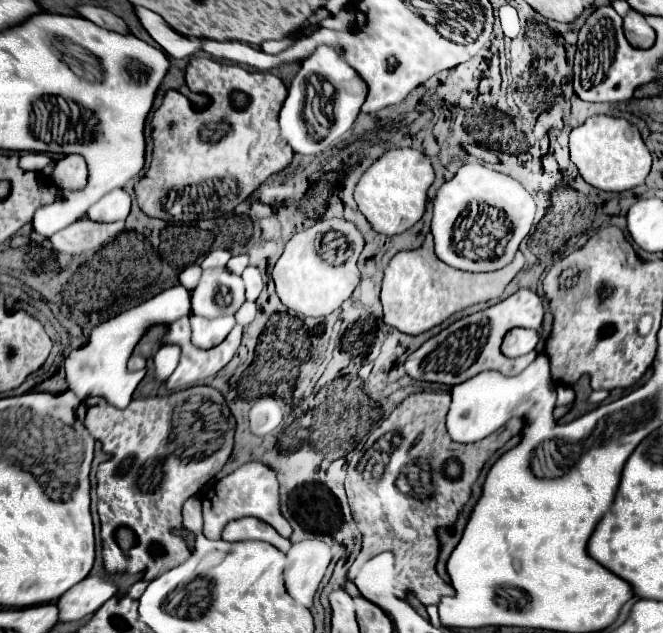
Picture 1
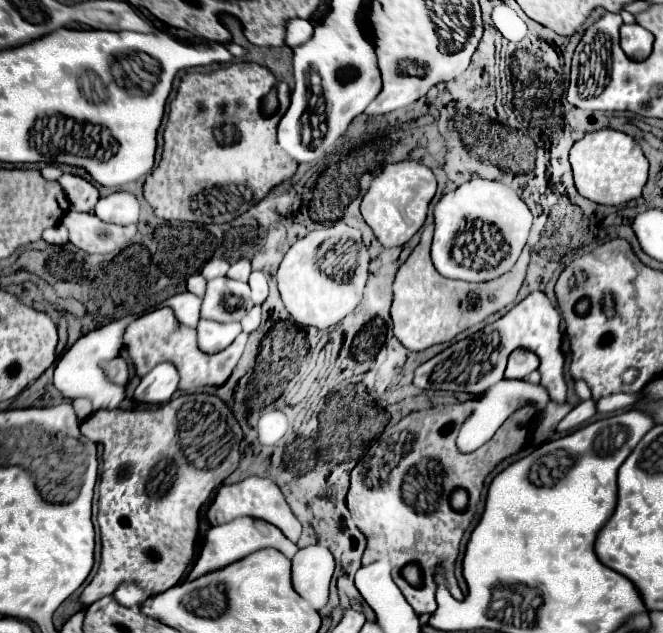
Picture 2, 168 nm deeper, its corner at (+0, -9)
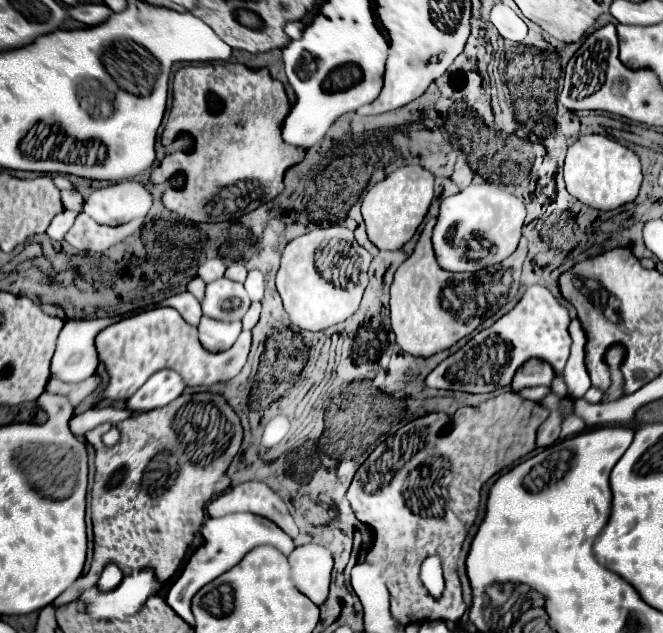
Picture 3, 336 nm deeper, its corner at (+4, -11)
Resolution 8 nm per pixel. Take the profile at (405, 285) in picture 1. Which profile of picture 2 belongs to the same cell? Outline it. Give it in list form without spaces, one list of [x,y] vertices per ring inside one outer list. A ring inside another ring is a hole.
[[[426,224],[422,230],[420,244],[412,250],[408,260],[400,266],[394,280],[394,302],[392,302],[392,322],[394,336],[414,352],[426,350],[434,344],[450,342],[466,328],[480,324],[490,314],[508,308],[514,304],[516,294],[524,282],[524,270],[530,258],[530,248],[524,248],[518,264],[506,274],[490,284],[470,284],[464,280],[444,278],[436,272],[430,260],[430,244],[432,244],[434,224]],[[478,292],[478,294],[476,294]],[[476,300],[476,304],[472,304]]]

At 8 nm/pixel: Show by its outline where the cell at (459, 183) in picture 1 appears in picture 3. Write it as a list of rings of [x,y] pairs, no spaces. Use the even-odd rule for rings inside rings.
[[[490,182],[470,184],[466,190],[444,198],[440,204],[438,222],[432,232],[432,244],[434,244],[438,266],[448,272],[478,272],[484,268],[484,264],[502,262],[518,248],[524,218],[526,218],[524,204],[498,184],[490,184]],[[472,232],[480,232],[480,236],[488,236],[488,240],[496,244],[496,256],[492,260],[480,264],[470,264],[470,260],[464,260],[464,236]]]

